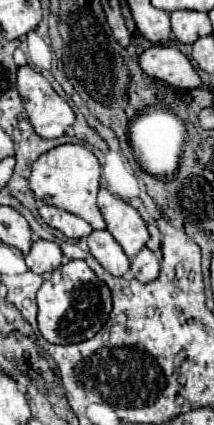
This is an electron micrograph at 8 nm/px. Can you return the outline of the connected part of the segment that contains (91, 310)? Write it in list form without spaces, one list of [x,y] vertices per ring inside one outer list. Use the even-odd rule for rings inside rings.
[[[67,261],[59,265],[37,291],[37,325],[47,343],[73,345],[91,339],[107,321],[111,313],[109,287],[89,269],[85,261]]]

